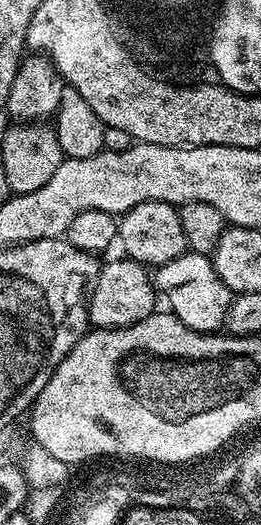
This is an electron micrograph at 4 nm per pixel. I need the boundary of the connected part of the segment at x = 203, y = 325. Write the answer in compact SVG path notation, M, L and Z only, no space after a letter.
M181 253L176 259L157 266L153 270L154 288L166 296L169 312L197 333L216 333L225 326L226 312L232 300L230 289L216 275L213 260L205 253Z

